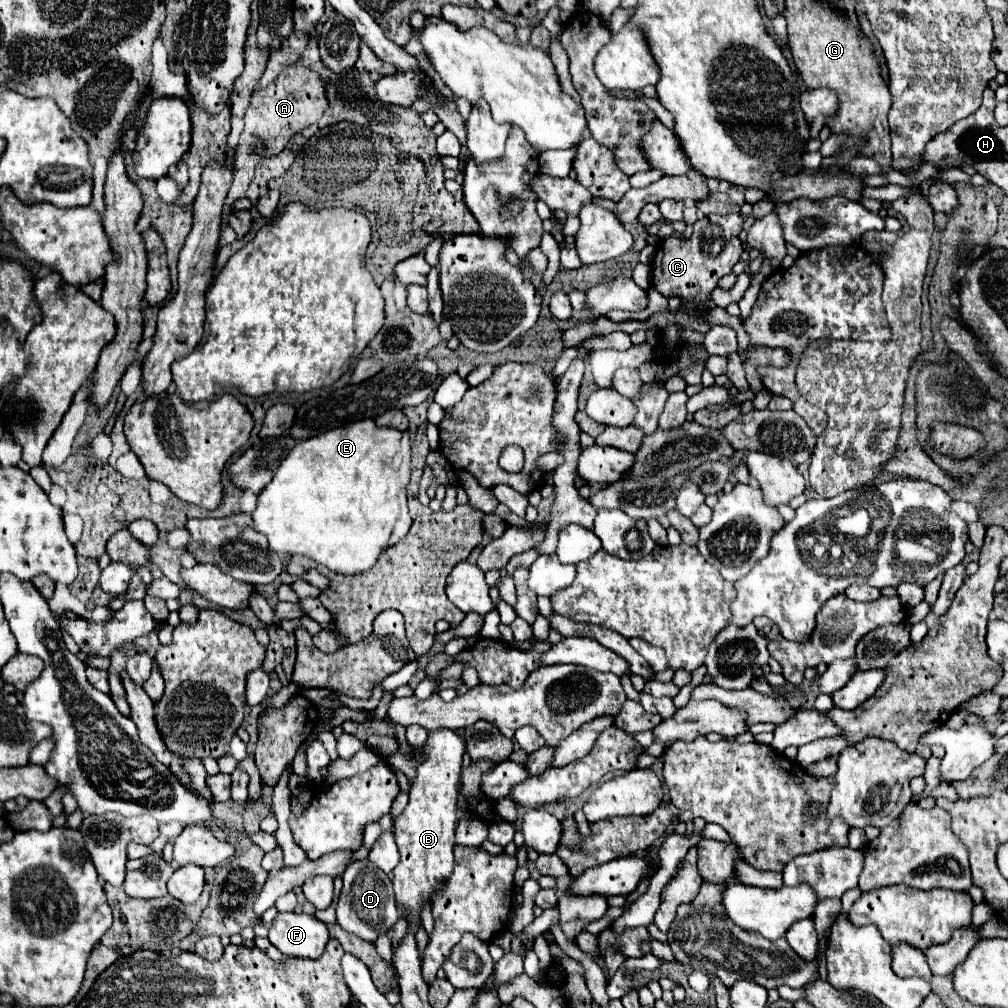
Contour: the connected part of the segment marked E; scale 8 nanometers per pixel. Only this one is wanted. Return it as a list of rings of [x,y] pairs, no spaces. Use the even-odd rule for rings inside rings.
[[[365,418],[365,420],[357,420],[351,424],[345,424],[343,428],[333,428],[325,434],[307,438],[303,442],[299,442],[289,456],[283,460],[283,464],[279,466],[279,470],[275,472],[273,480],[263,488],[263,492],[259,494],[259,504],[253,512],[253,528],[261,534],[265,534],[269,538],[269,546],[277,552],[277,554],[303,554],[309,556],[311,560],[315,560],[321,566],[327,566],[335,572],[343,572],[343,574],[355,574],[355,572],[365,572],[365,568],[371,568],[377,560],[377,556],[397,544],[403,536],[407,536],[409,526],[411,526],[411,516],[407,510],[407,484],[409,484],[409,476],[411,476],[411,444],[409,444],[409,436],[407,432],[401,432],[397,428],[391,426],[377,426],[373,419]]]

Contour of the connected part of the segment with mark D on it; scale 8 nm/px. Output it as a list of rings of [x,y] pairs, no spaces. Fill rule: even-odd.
[[[369,860],[353,862],[343,874],[343,890],[337,902],[337,924],[367,942],[375,942],[379,934],[387,934],[395,922],[399,920],[399,912],[393,898],[393,886],[385,872],[379,872],[375,864]]]

